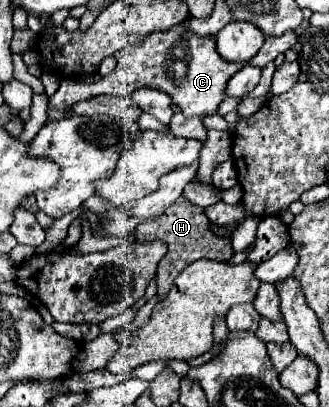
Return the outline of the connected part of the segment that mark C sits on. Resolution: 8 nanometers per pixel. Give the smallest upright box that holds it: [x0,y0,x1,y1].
[48,27,242,119]

